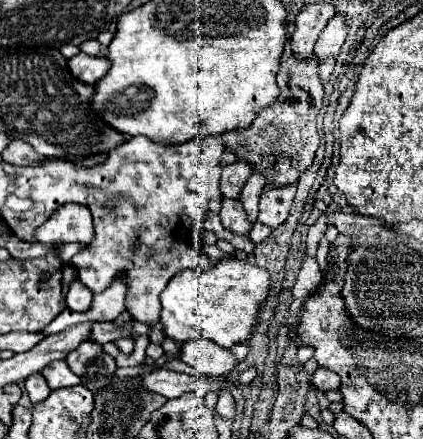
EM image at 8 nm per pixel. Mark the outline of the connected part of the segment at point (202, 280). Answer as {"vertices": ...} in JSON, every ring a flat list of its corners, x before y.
{"vertices":[[239,259,217,261,211,271,181,271,167,283,161,293,161,323,165,337,187,343,205,337,221,347,233,347,237,341,247,341,251,327,257,321,259,303,267,297,267,269]]}

